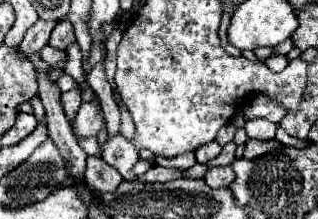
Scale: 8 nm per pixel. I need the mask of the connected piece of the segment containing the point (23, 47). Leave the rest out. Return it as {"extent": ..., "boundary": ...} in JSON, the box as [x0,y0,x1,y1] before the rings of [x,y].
{"extent":[19,19,57,57],"boundary":[[[39,19],[39,21],[25,33],[25,39],[23,39],[21,45],[19,45],[19,53],[25,55],[25,57],[29,57],[31,53],[37,53],[43,45],[47,45],[47,41],[49,41],[51,31],[53,31],[55,25],[57,25],[55,19],[49,19],[49,21]]]}

